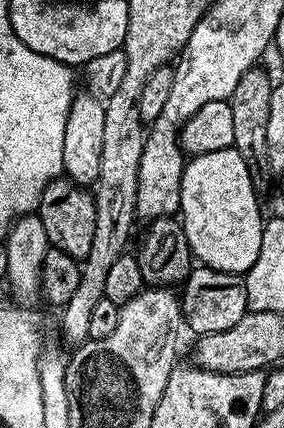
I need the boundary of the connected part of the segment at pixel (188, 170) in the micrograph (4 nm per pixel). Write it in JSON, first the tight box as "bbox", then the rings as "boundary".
{"bbox":[180,146,265,275],"boundary":[[[235,146],[199,153],[185,164],[180,222],[193,256],[205,268],[237,275],[250,270],[258,258],[265,224],[258,200],[249,166]]]}

